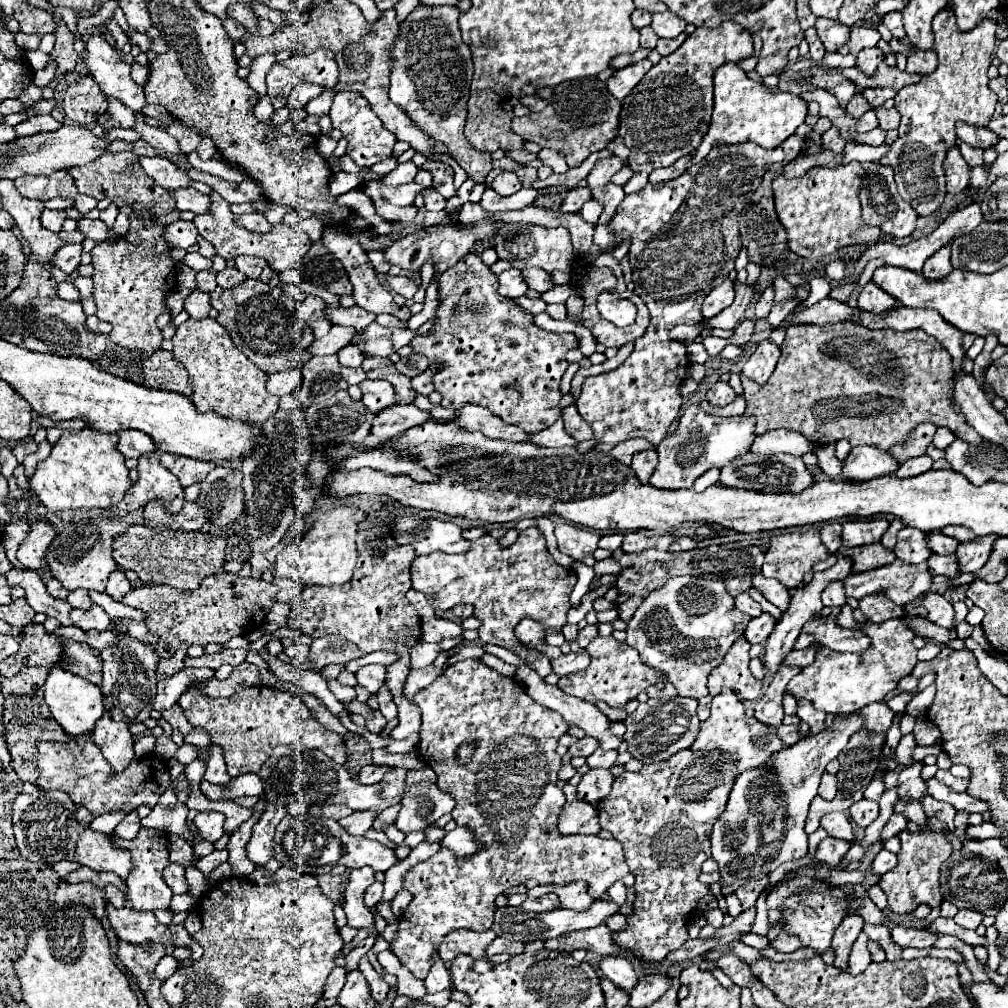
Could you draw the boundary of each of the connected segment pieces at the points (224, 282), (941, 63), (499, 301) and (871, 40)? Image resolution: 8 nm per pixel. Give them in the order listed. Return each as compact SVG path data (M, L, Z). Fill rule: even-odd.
M226 267L224 271L220 271L218 273L218 277L216 277L216 281L218 281L218 285L220 287L234 287L234 285L238 285L238 283L242 283L246 279L246 275L244 273L240 273L236 267Z
M950 9L940 11L932 21L934 51L938 55L938 69L924 75L918 85L908 85L896 95L896 109L902 113L898 127L898 139L890 145L890 151L878 161L880 165L894 169L894 179L900 197L912 205L912 209L926 217L934 213L946 195L944 159L946 151L956 147L956 121L964 121L974 127L986 127L994 115L998 97L988 87L988 67L996 49L994 37L996 21L984 19L970 33L960 33L956 17Z
M468 253L460 263L456 263L454 267L450 267L448 271L444 271L440 277L438 277L438 283L440 283L440 309L436 313L436 325L430 329L428 335L420 335L416 337L410 347L414 349L414 353L422 353L426 355L430 361L434 359L442 359L444 367L434 375L434 387L436 391L442 393L442 407L448 407L448 409L456 409L456 407L464 407L464 403L472 403L472 405L482 405L486 409L490 409L494 415L502 417L506 423L514 423L518 427L522 427L524 431L528 433L538 433L538 431L544 431L548 429L560 415L562 411L558 409L558 401L562 399L560 395L560 379L568 367L568 361L566 361L566 353L570 349L576 349L578 347L578 339L572 335L572 333L566 333L566 335L556 335L556 333L548 333L536 325L532 325L532 315L524 313L512 299L504 299L502 295L498 295L498 279L496 275L490 271L488 265L482 263L480 255L476 253Z
M856 25L850 29L850 41L838 51L842 55L846 53L852 53L852 55L858 55L862 49L868 49L868 47L876 47L878 41L880 41L880 33L876 31L876 27L864 27L864 25Z

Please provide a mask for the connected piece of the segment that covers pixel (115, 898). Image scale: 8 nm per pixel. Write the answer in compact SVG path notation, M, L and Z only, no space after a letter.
M106 885L104 887L104 891L106 891L106 899L108 899L108 903L112 903L114 907L126 907L126 899L124 899L124 893L118 889L118 887L114 887L114 885Z

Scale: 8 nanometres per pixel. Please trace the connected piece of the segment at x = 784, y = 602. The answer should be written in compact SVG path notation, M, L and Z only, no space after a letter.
M760 571L754 575L754 587L772 603L776 605L780 611L788 609L790 603L790 593L788 589L778 581L778 579L768 579L764 577Z

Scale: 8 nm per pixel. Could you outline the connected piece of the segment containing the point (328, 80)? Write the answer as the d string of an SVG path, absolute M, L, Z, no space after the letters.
M318 49L310 55L296 53L286 61L274 63L266 75L268 97L272 99L274 109L284 107L290 91L306 81L316 83L324 89L330 89L338 83L338 67L332 51Z

